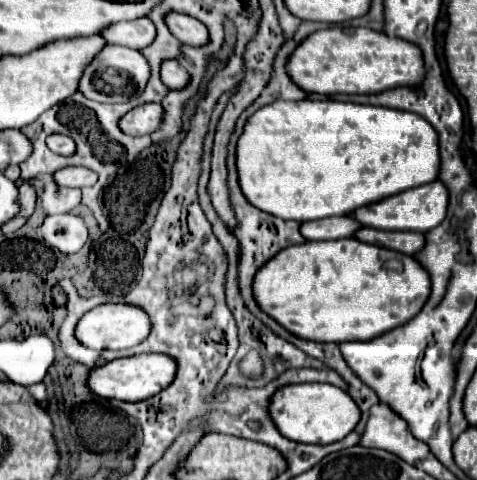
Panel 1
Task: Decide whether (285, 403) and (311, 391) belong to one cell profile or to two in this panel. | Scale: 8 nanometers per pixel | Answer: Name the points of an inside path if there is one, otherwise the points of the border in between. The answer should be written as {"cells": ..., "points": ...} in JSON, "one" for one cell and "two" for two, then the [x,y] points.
{"cells":"one","points":[[299,399]]}

